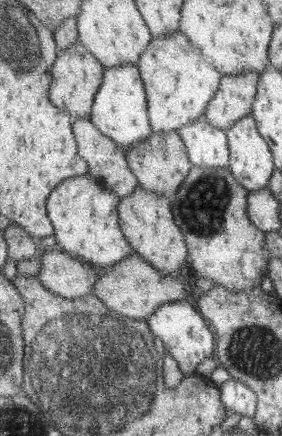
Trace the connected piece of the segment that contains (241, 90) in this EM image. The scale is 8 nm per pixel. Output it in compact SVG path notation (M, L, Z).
M257 71L223 76L220 89L206 110L209 122L227 131L240 118L252 114L259 78Z

